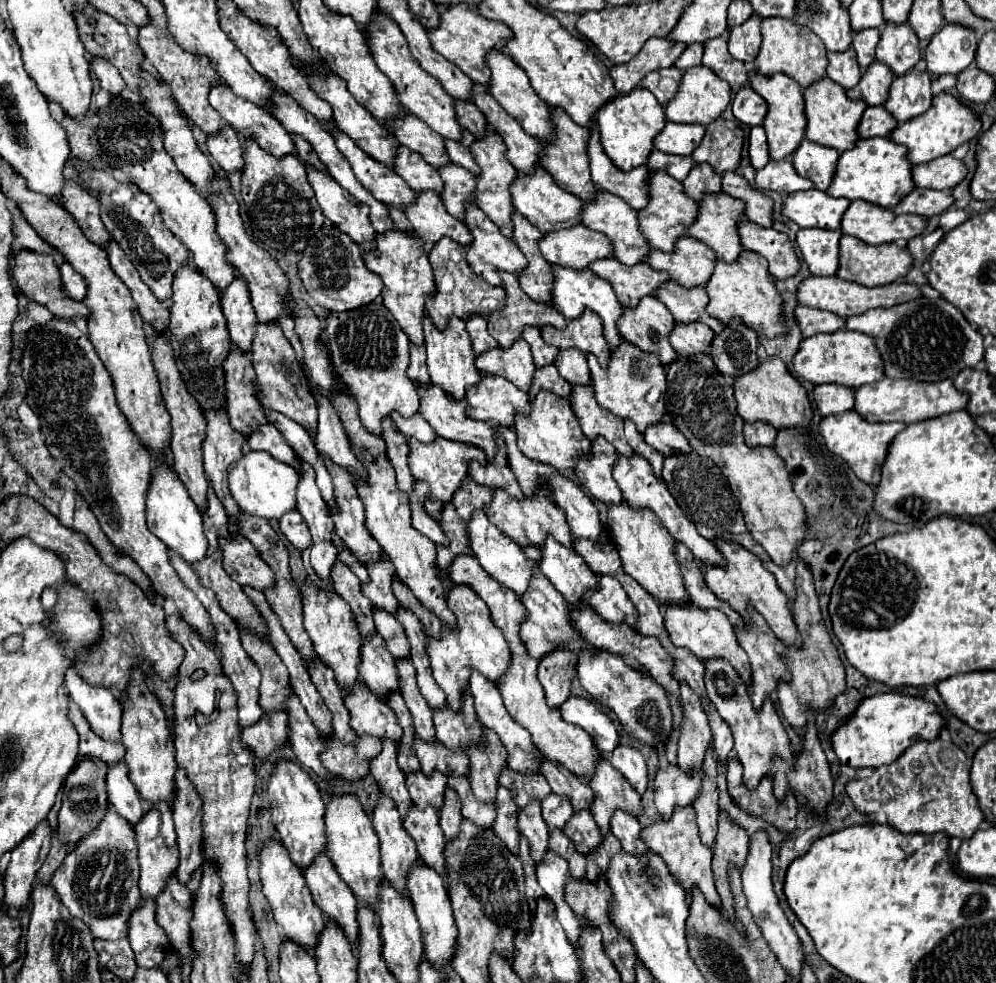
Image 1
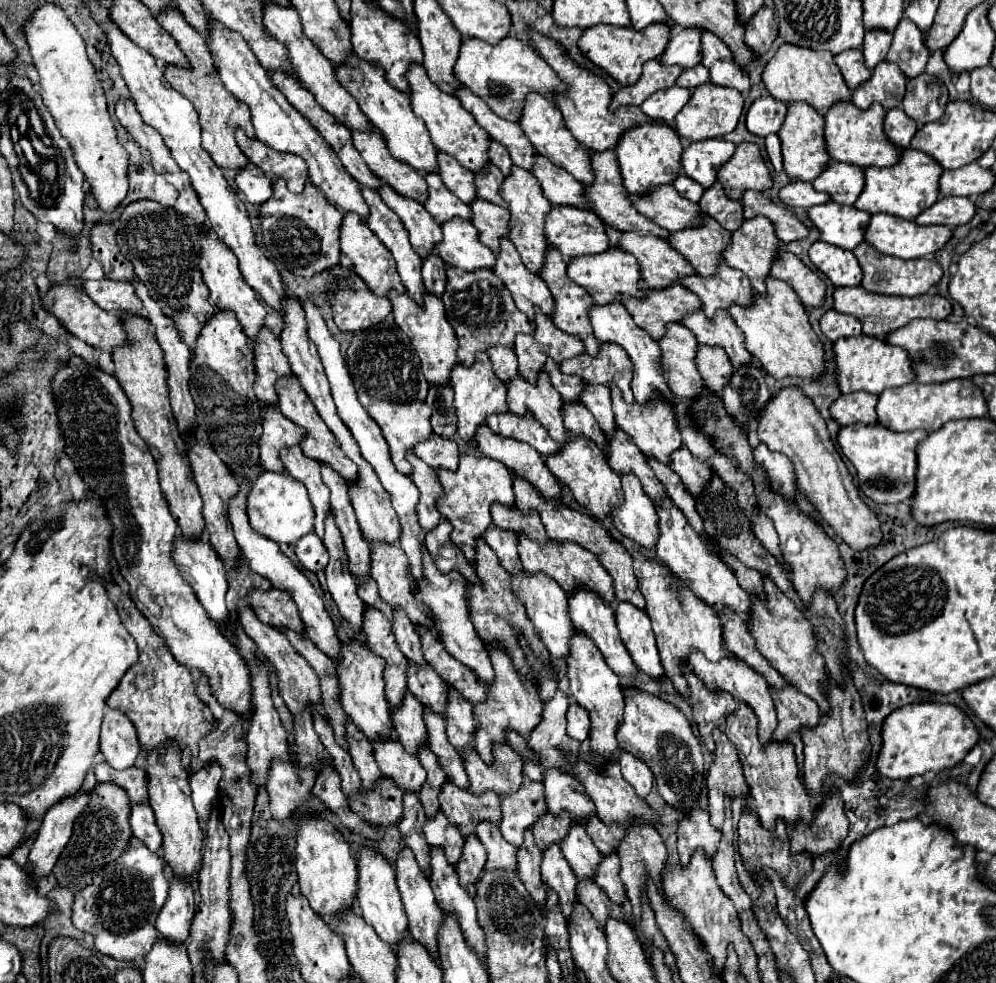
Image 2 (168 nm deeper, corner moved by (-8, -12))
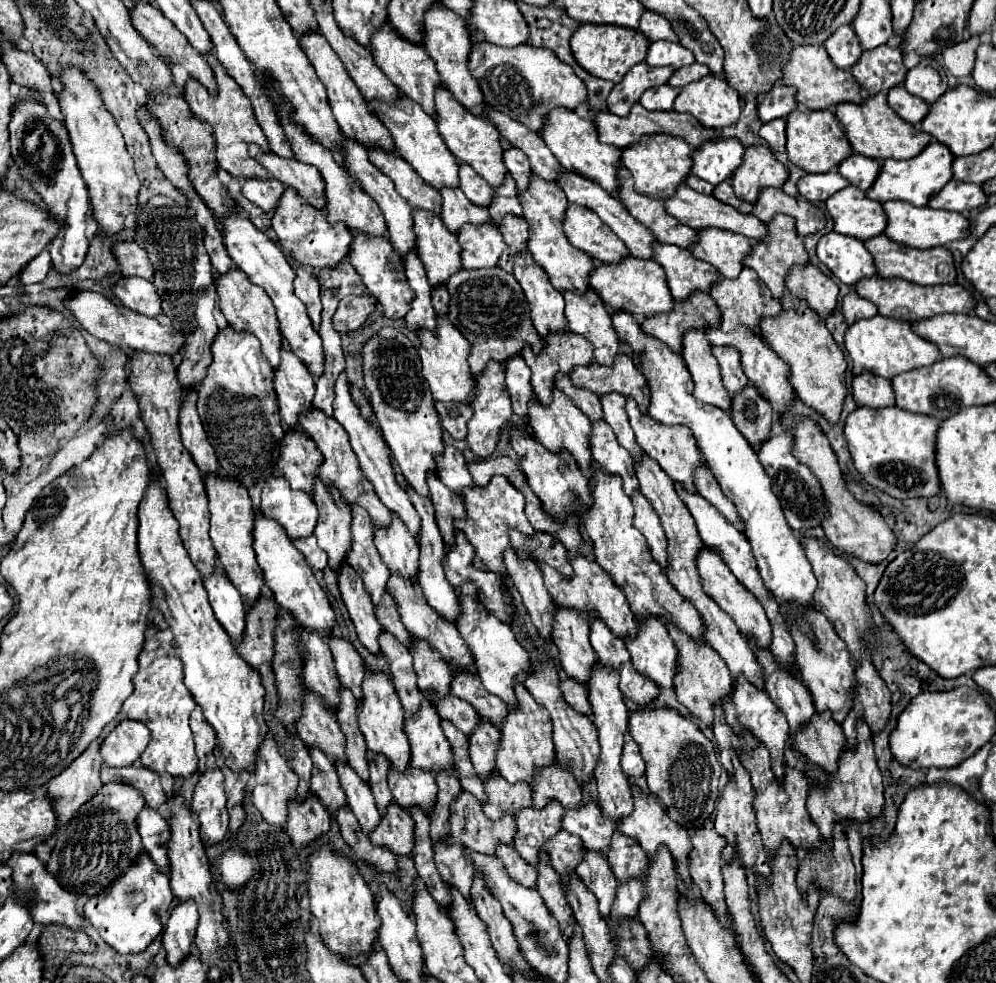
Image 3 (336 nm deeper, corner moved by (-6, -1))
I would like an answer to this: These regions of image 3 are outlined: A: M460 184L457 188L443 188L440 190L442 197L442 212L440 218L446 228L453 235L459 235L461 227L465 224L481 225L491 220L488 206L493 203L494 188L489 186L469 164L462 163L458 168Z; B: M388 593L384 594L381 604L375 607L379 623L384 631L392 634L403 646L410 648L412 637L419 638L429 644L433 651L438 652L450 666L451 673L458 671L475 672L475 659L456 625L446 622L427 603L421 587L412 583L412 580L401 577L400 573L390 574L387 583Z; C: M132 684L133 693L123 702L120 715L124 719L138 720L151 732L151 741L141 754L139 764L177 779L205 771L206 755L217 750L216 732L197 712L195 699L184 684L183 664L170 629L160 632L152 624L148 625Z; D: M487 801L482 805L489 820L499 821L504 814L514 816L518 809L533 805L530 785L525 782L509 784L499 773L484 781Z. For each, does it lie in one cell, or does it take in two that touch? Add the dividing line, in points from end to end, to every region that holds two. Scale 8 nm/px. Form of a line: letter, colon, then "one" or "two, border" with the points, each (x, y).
A: two, border (458, 186), (469, 200), (487, 208)
B: two, border (389, 592), (397, 606), (400, 621), (411, 637)
C: two, border (196, 712), (189, 718), (188, 725), (193, 736), (199, 770)
D: one

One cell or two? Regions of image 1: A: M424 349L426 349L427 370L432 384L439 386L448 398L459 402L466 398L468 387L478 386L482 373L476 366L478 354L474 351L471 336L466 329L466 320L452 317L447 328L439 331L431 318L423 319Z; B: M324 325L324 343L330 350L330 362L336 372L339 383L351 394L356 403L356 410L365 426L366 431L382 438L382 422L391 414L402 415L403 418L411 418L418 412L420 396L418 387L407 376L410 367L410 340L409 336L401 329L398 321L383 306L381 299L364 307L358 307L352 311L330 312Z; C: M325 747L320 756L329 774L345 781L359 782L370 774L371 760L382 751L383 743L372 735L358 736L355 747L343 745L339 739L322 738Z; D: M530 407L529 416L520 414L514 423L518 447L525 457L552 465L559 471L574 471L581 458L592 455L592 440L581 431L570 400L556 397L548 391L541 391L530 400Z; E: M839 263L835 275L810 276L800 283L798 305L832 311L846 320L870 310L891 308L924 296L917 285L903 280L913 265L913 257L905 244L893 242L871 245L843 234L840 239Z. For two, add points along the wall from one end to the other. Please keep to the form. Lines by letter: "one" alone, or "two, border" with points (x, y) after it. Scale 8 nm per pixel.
A: one
B: one
C: one
D: one
E: two, border (835, 274), (846, 280), (853, 280), (867, 286), (877, 286), (902, 279)

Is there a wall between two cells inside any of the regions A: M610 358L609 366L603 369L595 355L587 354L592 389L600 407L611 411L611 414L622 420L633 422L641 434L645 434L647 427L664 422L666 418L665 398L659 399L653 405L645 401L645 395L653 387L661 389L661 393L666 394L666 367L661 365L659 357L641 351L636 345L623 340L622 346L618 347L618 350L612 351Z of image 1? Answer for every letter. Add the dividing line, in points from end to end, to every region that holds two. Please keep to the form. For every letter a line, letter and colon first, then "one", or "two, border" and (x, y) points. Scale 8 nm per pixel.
A: one

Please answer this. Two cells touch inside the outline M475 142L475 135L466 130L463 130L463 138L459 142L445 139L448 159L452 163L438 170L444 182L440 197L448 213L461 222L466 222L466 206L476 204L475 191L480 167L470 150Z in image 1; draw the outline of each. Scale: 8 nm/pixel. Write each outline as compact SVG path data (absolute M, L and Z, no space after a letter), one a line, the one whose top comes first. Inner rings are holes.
M463 130L463 138L459 142L454 142L452 139L445 139L445 147L448 154L448 159L451 162L460 165L470 171L472 175L476 175L476 178L480 176L480 167L474 160L473 154L471 154L471 145L477 142L475 135L472 135L469 131Z
M453 162L438 171L444 182L440 197L445 208L456 220L466 222L466 206L476 204L476 175Z

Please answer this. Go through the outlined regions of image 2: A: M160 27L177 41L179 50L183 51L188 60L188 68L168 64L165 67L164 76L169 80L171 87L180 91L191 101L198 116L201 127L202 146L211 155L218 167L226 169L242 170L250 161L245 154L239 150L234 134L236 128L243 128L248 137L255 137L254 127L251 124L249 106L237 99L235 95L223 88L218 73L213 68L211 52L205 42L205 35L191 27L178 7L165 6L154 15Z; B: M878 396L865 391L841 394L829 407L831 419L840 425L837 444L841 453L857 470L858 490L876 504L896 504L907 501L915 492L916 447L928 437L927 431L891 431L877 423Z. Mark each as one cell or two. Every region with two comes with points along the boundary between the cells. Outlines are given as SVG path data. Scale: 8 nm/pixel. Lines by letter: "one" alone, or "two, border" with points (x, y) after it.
A: one
B: two, border (875, 423), (856, 422), (840, 426)

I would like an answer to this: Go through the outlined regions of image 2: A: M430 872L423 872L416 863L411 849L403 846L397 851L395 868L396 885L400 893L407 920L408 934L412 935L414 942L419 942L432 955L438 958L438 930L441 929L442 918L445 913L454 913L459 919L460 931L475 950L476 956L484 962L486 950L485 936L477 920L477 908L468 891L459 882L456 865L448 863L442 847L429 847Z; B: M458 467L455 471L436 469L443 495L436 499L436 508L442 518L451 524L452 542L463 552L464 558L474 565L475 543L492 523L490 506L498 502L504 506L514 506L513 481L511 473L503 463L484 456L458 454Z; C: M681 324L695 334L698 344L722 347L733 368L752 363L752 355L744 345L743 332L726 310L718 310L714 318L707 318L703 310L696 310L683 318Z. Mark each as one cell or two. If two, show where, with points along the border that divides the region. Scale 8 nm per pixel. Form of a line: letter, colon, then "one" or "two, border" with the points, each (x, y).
A: two, border (427, 873), (435, 901), (445, 912)
B: one
C: one

